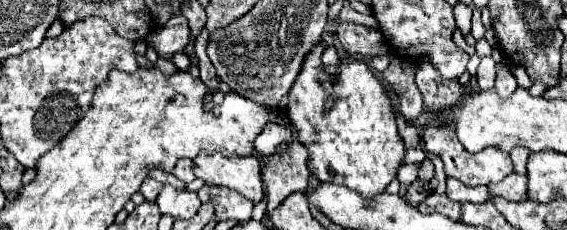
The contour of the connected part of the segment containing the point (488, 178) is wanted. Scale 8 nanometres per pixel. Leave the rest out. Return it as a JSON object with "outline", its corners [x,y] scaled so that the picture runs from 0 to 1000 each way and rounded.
{"outline":[[[753,543],[750,578],[746,578],[746,639],[750,639],[750,657],[771,674],[781,700],[785,761],[788,770],[802,770],[802,778],[810,778],[824,813],[880,796],[898,752],[905,752],[905,709],[901,709],[898,665],[891,665],[884,648],[873,648],[873,639],[862,639],[862,648],[848,657],[848,665],[827,665],[806,613],[806,587],[799,587],[799,570],[795,561],[785,561],[781,543]]]}

